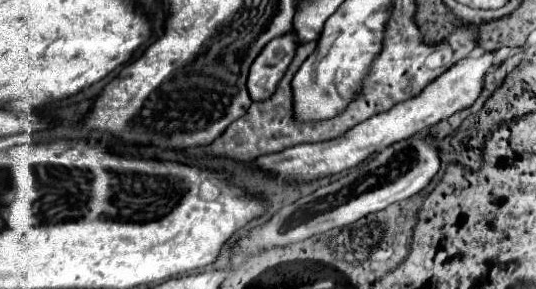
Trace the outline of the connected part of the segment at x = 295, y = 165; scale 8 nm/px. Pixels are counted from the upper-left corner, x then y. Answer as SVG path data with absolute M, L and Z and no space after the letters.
M496 51L484 53L482 57L460 59L444 75L440 75L430 85L426 85L420 95L394 105L390 111L384 111L384 113L378 113L378 115L370 117L368 121L352 127L344 135L340 135L336 139L330 139L330 141L294 145L294 147L288 147L284 151L278 151L278 153L262 155L254 163L260 169L268 169L268 171L278 173L282 179L294 179L294 181L300 181L300 183L308 183L308 181L314 181L314 179L320 179L320 177L328 177L328 175L334 175L334 173L348 171L348 169L360 165L372 153L378 153L382 147L388 147L390 143L408 139L408 137L424 131L426 127L432 127L438 121L454 115L456 111L470 107L482 91L484 75L488 71L492 71L492 67L494 67L494 57L496 57Z

